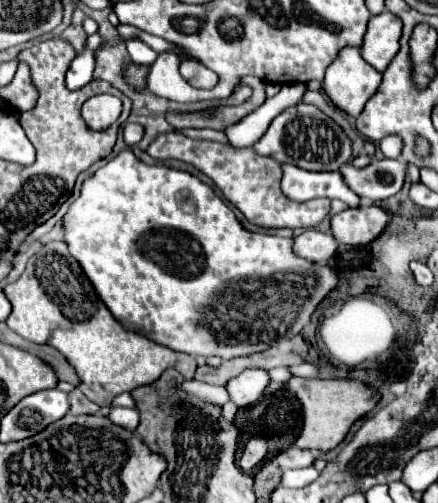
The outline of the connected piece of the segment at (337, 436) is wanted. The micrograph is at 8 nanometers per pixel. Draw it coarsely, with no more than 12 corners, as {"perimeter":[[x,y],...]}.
{"perimeter":[[360,381],[270,383],[302,405],[298,449],[330,451],[380,395]]}

